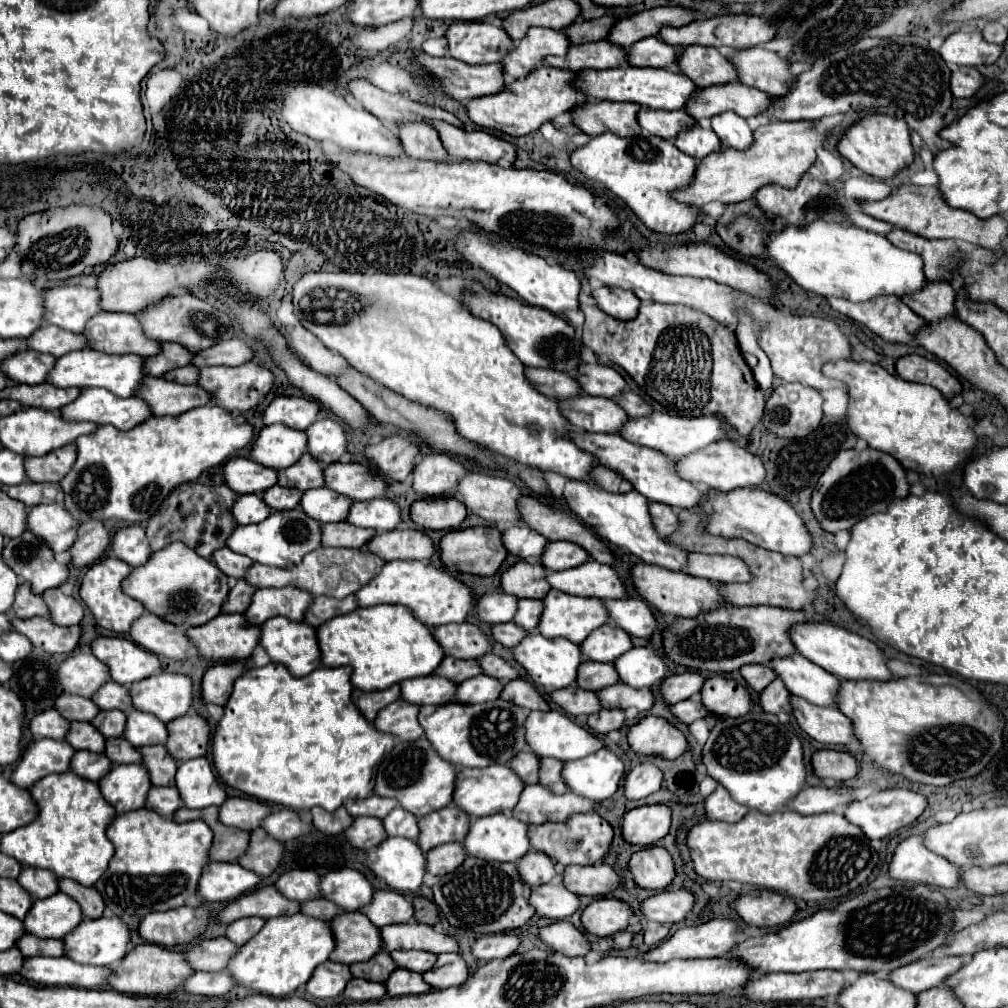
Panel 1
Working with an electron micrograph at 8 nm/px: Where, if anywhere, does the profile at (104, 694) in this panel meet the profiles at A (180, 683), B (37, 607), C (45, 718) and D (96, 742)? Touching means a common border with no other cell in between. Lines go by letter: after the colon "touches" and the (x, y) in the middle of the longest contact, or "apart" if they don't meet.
A: touches (131, 697)
B: apart
C: apart
D: apart

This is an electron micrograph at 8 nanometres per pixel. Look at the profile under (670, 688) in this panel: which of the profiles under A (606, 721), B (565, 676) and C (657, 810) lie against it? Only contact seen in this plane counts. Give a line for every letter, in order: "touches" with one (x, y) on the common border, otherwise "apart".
A: apart
B: apart
C: apart

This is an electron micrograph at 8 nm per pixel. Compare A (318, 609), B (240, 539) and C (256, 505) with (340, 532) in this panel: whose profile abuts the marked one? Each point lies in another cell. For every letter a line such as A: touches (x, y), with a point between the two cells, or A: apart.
A: apart
B: touches (322, 534)
C: apart

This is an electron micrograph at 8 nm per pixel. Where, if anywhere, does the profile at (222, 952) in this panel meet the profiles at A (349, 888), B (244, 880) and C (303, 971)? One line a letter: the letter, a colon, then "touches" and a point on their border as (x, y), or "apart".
A: apart
B: apart
C: touches (232, 957)

